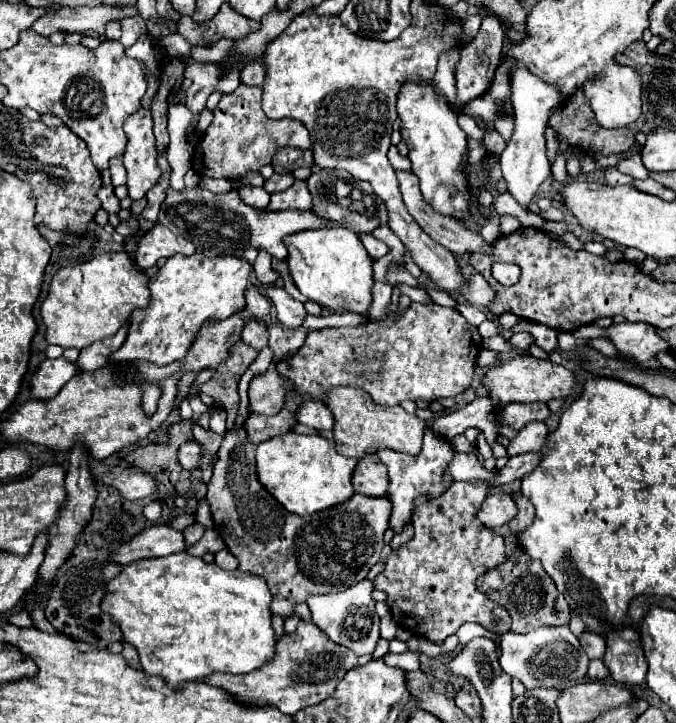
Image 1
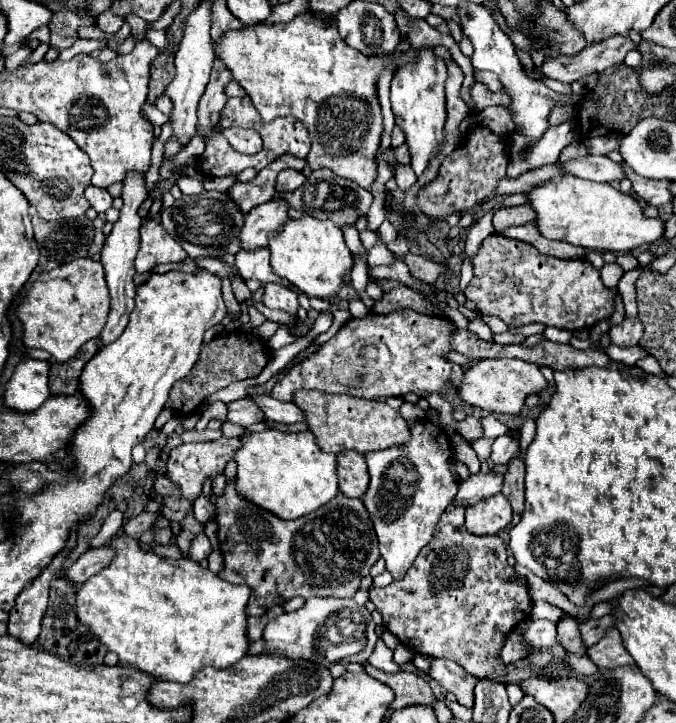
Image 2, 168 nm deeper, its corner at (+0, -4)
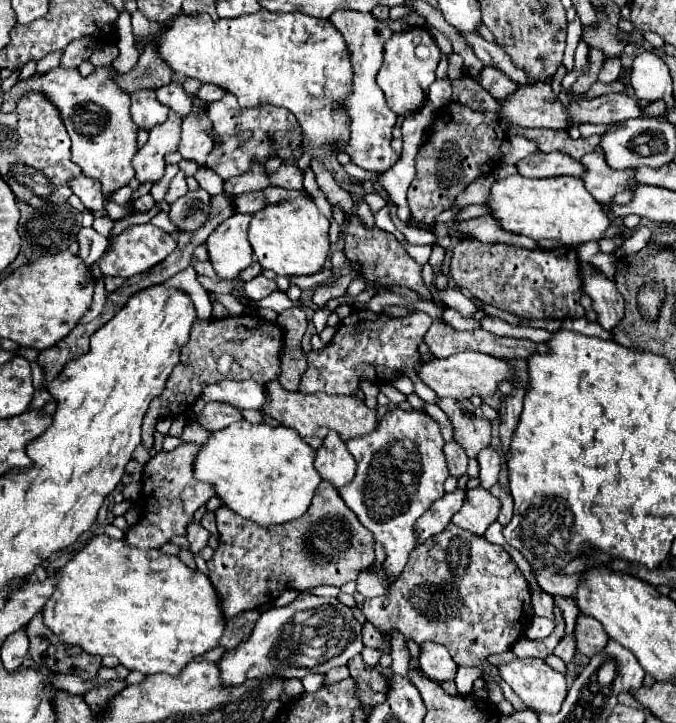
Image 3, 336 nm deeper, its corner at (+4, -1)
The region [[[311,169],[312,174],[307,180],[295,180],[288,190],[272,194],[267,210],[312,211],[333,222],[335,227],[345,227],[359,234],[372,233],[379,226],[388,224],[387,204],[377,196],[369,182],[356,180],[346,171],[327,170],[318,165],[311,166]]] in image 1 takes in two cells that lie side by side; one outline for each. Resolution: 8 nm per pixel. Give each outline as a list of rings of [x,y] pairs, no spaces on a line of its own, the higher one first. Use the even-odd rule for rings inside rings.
[[[318,165],[311,166],[311,169],[307,181],[313,198],[311,211],[317,216],[330,220],[335,227],[345,227],[359,234],[372,233],[379,226],[388,224],[387,204],[377,196],[369,182],[356,180],[346,171],[327,170]]]
[[[295,180],[294,184],[284,192],[275,192],[270,197],[267,210],[285,211],[301,210],[311,211],[313,208],[312,193],[308,188],[308,181]]]

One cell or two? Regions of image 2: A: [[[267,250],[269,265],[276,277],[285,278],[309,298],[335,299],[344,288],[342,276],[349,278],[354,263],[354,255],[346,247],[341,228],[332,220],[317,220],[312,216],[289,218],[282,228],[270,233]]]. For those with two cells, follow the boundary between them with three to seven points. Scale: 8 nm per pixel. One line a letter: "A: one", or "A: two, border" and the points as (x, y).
A: one

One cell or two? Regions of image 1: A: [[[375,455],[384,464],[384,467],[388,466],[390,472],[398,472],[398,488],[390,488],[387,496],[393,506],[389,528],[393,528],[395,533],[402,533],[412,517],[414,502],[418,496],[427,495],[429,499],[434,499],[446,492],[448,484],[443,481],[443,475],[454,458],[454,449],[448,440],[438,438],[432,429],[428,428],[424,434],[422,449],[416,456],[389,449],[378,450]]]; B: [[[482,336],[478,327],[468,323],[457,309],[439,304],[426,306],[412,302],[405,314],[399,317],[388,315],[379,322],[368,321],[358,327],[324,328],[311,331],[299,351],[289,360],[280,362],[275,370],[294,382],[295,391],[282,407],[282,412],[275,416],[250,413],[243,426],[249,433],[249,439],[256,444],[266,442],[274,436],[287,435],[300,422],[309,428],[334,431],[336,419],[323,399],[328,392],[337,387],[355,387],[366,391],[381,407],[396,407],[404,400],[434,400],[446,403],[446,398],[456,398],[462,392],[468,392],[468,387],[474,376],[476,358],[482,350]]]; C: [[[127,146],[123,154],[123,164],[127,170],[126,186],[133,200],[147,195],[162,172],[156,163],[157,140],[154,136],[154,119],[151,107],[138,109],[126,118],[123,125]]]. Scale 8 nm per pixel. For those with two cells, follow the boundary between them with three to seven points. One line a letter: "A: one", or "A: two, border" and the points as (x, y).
A: one
B: two, border (322, 403), (316, 399), (306, 402), (298, 410), (297, 418), (299, 421)
C: one

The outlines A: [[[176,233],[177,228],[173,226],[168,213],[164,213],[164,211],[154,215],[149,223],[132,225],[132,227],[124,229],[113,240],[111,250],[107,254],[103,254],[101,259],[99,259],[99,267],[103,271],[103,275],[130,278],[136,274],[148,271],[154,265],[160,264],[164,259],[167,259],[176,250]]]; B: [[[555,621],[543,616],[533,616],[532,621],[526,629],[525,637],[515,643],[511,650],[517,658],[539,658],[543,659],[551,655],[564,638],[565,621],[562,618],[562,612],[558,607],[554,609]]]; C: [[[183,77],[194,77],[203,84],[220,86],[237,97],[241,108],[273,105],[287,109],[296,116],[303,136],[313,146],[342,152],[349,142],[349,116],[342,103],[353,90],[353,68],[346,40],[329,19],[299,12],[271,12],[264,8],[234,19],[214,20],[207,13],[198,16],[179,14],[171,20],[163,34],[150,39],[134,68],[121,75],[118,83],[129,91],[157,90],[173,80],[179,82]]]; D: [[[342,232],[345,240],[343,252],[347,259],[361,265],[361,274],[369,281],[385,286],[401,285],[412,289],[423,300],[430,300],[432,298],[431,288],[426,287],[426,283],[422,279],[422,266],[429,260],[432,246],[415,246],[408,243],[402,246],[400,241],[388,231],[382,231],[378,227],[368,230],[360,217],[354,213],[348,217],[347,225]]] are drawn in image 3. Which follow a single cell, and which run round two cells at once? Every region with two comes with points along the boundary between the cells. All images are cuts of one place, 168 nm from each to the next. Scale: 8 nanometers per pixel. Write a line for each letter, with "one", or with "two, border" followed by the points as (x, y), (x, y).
A: two, border (149, 223), (151, 222), (156, 226), (163, 227), (175, 235)
B: two, border (555, 621), (554, 628), (548, 635), (541, 636), (538, 639), (527, 640)
C: two, border (153, 38), (156, 51), (171, 70), (173, 79)
D: two, border (405, 246), (405, 250), (421, 266)

